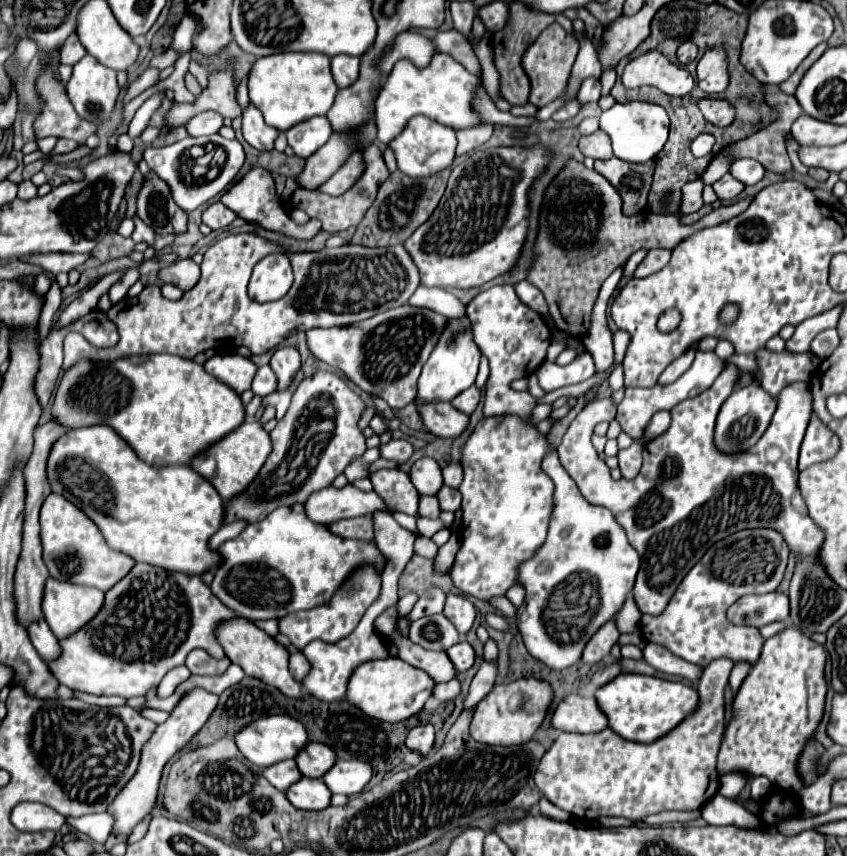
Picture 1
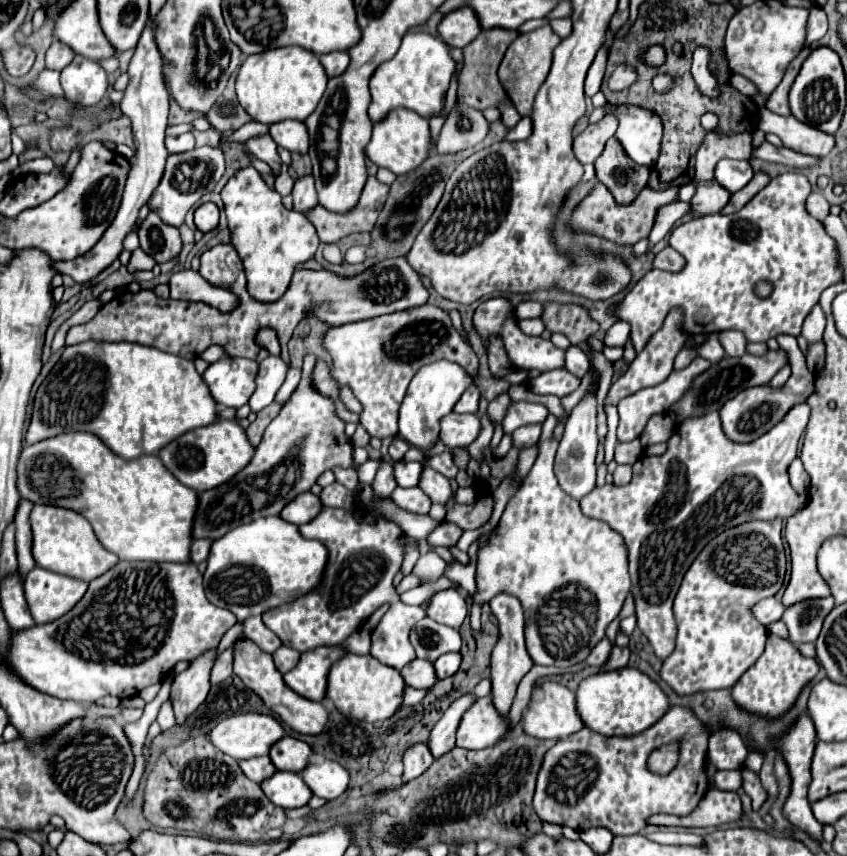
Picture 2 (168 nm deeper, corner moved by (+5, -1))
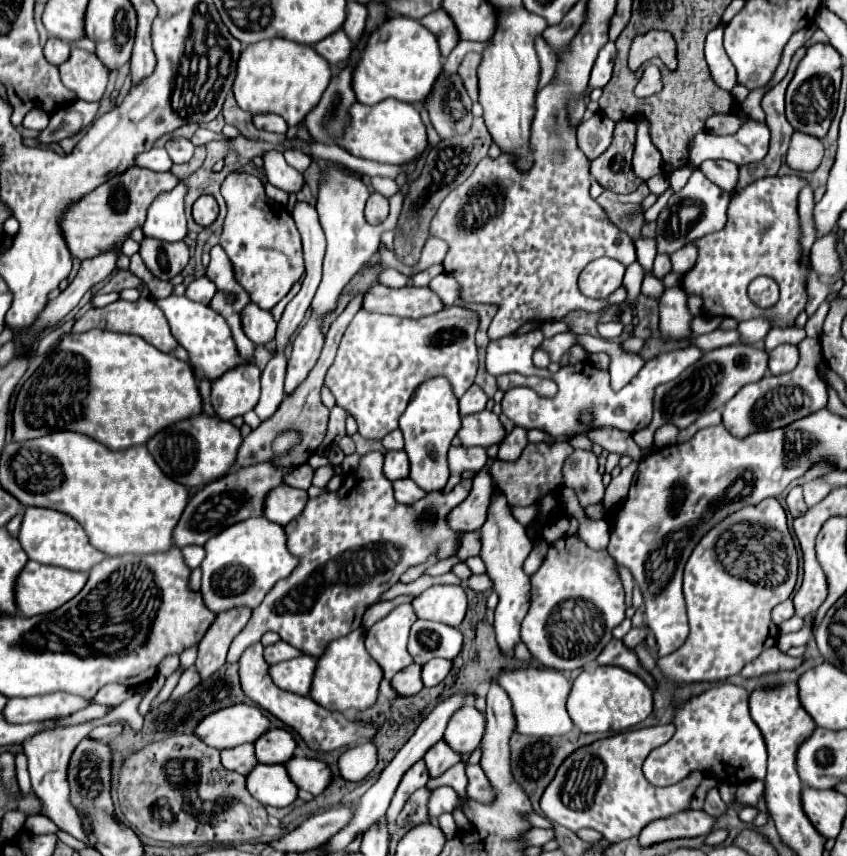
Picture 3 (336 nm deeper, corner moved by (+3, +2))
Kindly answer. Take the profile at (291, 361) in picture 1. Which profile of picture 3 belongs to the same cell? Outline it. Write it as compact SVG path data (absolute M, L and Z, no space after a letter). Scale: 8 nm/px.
M250 303L244 313L242 313L242 327L244 333L250 341L254 341L256 345L266 345L274 339L276 333L276 321L270 315L270 311L260 309L258 305Z

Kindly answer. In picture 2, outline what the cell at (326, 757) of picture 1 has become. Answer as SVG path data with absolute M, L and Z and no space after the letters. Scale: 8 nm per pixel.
M284 736L270 748L270 760L278 770L290 770L290 772L302 772L308 766L312 750L306 742L296 740L292 736Z

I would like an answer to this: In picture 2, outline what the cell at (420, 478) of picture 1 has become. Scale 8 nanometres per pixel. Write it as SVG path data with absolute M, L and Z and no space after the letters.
M406 460L394 462L394 480L402 488L416 486L420 474L422 474L422 464L420 462L406 462Z

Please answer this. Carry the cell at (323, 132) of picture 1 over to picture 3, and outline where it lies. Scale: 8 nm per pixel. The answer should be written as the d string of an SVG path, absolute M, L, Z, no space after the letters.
M272 113L254 115L254 125L258 129L272 131L272 133L280 133L280 135L286 135L286 131L288 131L288 123L280 115L272 115Z

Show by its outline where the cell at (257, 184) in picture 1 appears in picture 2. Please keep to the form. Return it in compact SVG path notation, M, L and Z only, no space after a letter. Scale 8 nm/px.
M252 166L238 170L226 182L222 202L230 228L230 244L244 264L250 296L258 298L258 302L276 302L286 292L296 266L314 258L320 244L314 226L302 214L286 210L280 194L268 188Z

